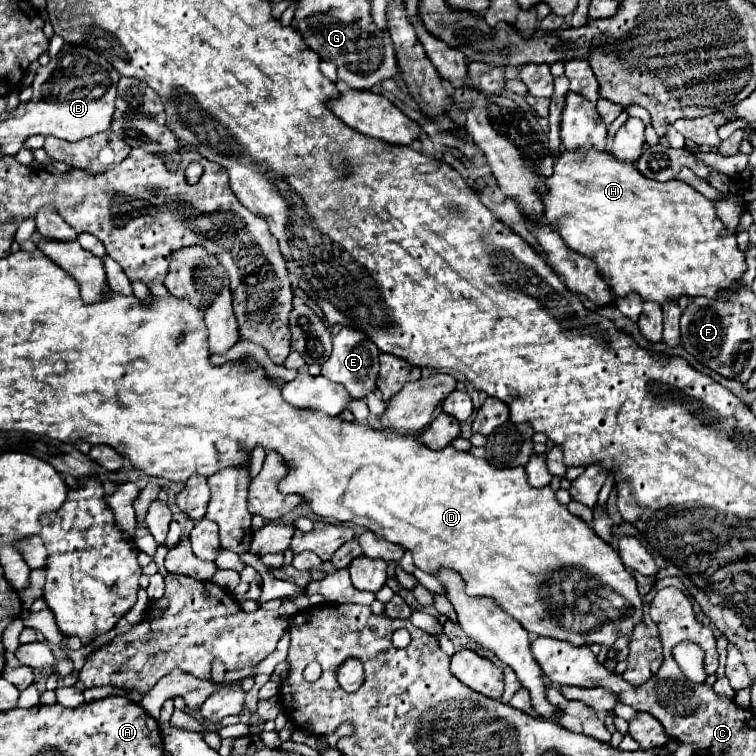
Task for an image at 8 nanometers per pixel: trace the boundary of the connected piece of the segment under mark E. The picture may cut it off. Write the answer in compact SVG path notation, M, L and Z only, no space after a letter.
M341 327L341 331L333 337L331 357L321 365L321 375L335 383L343 383L353 399L363 399L375 389L375 377L379 371L377 355L379 355L377 345L373 345L373 341L369 341L369 337L365 333L361 333L357 329Z

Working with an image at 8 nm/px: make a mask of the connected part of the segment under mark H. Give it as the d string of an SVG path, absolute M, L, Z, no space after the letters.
M591 149L591 151L565 151L559 157L555 157L555 171L547 179L547 185L549 185L549 193L543 195L543 201L545 201L545 221L549 225L553 225L553 229L561 235L561 239L567 243L567 247L571 247L573 251L577 251L577 253L581 253L581 255L597 261L597 267L599 267L601 275L603 275L603 279L613 287L613 291L619 297L627 297L631 293L639 293L643 301L655 301L659 305L663 305L665 301L677 301L683 295L685 297L709 297L709 299L713 299L723 289L735 289L741 283L743 273L747 271L745 255L737 247L735 233L729 231L721 223L721 219L717 217L715 205L709 199L705 199L699 191L695 191L691 185L687 185L687 183L683 183L679 179L667 181L667 183L659 183L659 181L647 179L647 177L643 177L637 171L635 165L617 161L611 153L599 153L599 151Z

